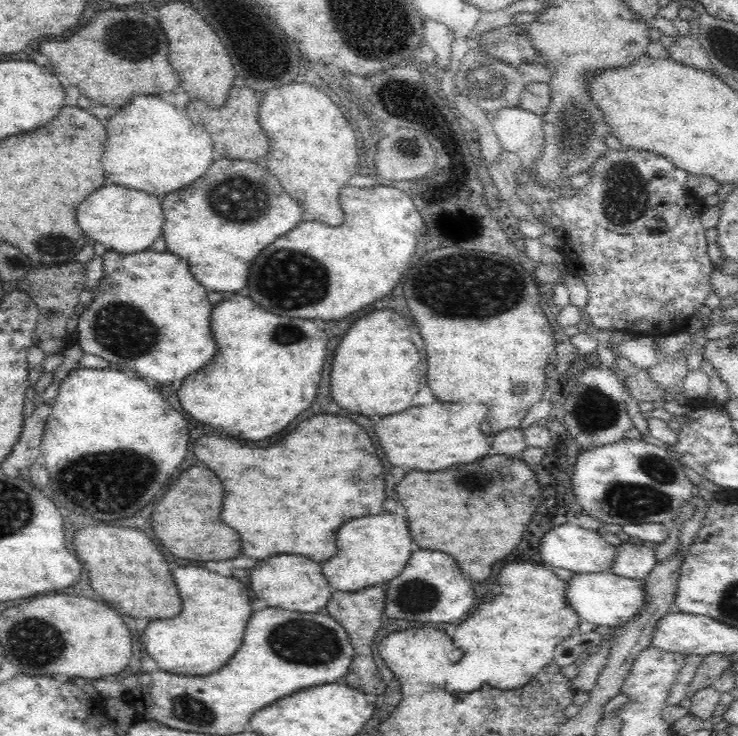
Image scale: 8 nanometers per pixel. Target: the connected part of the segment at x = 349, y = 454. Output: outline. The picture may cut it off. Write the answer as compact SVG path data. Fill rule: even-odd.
M312 416L266 448L202 436L194 444L194 454L220 476L226 492L222 520L238 530L242 552L250 558L304 554L326 562L338 552L336 530L342 522L384 512L384 466L374 440L346 416Z

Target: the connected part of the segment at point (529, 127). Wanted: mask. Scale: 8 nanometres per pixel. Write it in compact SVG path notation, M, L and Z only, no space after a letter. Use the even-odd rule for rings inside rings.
M518 106L493 111L489 115L503 150L517 156L521 170L528 169L542 156L544 129L541 115Z

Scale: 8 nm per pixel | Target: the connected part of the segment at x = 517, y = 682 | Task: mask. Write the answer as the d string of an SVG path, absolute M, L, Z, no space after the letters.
M506 564L500 570L498 584L502 586L502 594L496 598L484 596L484 602L476 608L476 612L462 622L456 628L456 634L452 636L454 646L464 652L464 660L478 670L478 676L482 674L482 680L474 680L478 684L492 684L500 690L512 690L524 684L528 684L546 664L554 663L554 649L566 638L572 636L572 632L579 626L578 613L566 603L566 581L561 580L554 574L551 567L546 564Z

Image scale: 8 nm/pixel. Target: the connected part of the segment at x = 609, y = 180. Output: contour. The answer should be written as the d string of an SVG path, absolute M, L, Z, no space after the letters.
M632 148L613 150L606 149L606 152L592 163L592 168L588 170L590 180L588 184L573 196L568 198L561 196L556 200L551 200L548 209L562 220L561 228L564 236L561 242L561 251L564 256L564 264L569 272L579 276L586 283L588 298L584 311L586 311L595 329L593 334L598 331L626 331L630 334L638 333L639 336L667 336L672 332L677 332L684 328L688 318L694 315L694 310L704 305L704 300L710 290L710 278L712 273L717 270L716 266L708 257L708 240L706 240L706 229L700 223L700 216L705 210L703 199L690 191L687 186L688 174L686 171L677 168L670 160L664 156L643 150Z

